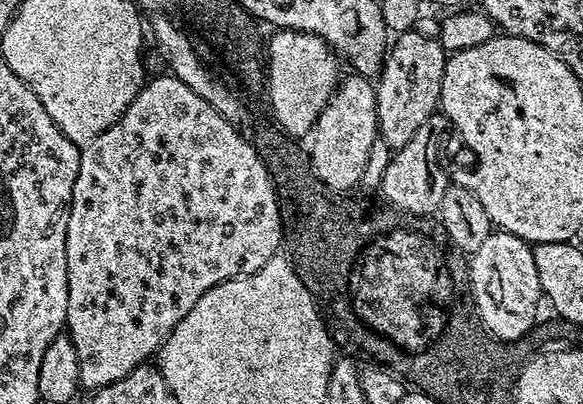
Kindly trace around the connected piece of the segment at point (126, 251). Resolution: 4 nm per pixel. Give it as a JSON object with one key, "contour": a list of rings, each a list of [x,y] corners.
{"contour":[[[165,75],[165,77],[153,78],[148,85],[146,82],[146,84],[140,88],[138,95],[135,96],[130,107],[123,112],[122,119],[120,119],[113,127],[109,127],[101,135],[97,135],[97,139],[93,139],[88,145],[82,146],[79,155],[77,179],[73,183],[71,214],[69,215],[67,238],[65,239],[65,251],[67,252],[67,282],[69,283],[69,307],[67,308],[67,324],[65,329],[78,353],[82,384],[87,385],[87,383],[93,383],[92,385],[104,385],[109,382],[116,382],[117,379],[124,378],[125,375],[134,371],[139,365],[146,364],[158,352],[160,346],[167,341],[167,337],[173,331],[173,327],[177,327],[177,323],[181,323],[181,319],[185,319],[185,315],[189,315],[189,311],[193,311],[193,303],[197,303],[197,299],[201,299],[201,295],[205,295],[205,291],[217,287],[222,281],[230,281],[233,277],[248,277],[251,273],[256,273],[258,269],[265,267],[265,263],[269,263],[271,257],[276,256],[276,254],[280,252],[281,246],[285,241],[285,234],[283,232],[283,221],[279,217],[279,196],[275,194],[275,184],[271,181],[271,176],[265,167],[265,163],[259,158],[259,150],[255,148],[254,144],[252,144],[248,138],[246,141],[241,134],[243,133],[240,132],[238,128],[230,125],[230,123],[214,110],[205,99],[200,95],[197,95],[196,92],[191,91],[181,79],[172,75]]]}

